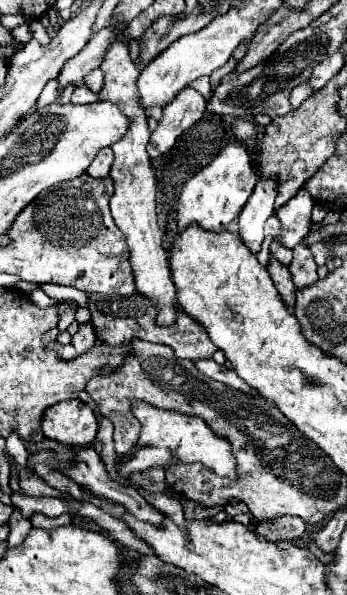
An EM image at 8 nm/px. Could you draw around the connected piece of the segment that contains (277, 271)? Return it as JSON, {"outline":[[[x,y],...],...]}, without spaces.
{"outline":[[[271,258],[267,270],[271,272],[271,278],[275,282],[275,288],[279,290],[281,298],[285,304],[289,304],[289,308],[293,308],[293,300],[295,300],[295,286],[291,282],[291,274],[287,270],[287,266],[281,266],[275,258]]]}

